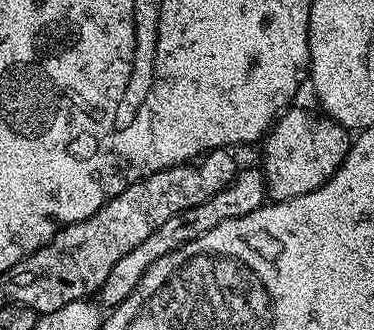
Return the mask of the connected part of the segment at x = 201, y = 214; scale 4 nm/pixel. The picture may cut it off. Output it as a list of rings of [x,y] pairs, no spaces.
[[[243,167],[239,171],[238,178],[233,180],[227,188],[220,190],[220,194],[212,194],[212,198],[208,198],[208,202],[200,202],[200,206],[192,206],[188,210],[168,218],[168,222],[164,222],[164,226],[160,226],[160,230],[152,230],[152,234],[148,234],[148,238],[144,238],[144,242],[140,242],[140,246],[136,246],[136,250],[124,254],[124,258],[120,258],[120,262],[116,262],[116,266],[112,266],[112,274],[108,274],[108,278],[104,282],[100,293],[101,307],[112,310],[117,304],[124,302],[124,298],[128,298],[128,294],[132,294],[132,290],[136,290],[136,286],[144,278],[148,266],[152,266],[152,262],[164,258],[164,254],[172,254],[172,250],[192,242],[192,238],[200,238],[200,234],[212,230],[212,226],[220,226],[220,222],[228,222],[228,218],[240,218],[244,214],[252,214],[252,210],[261,208],[263,204],[267,203],[267,200],[266,179],[262,177],[261,167]]]

